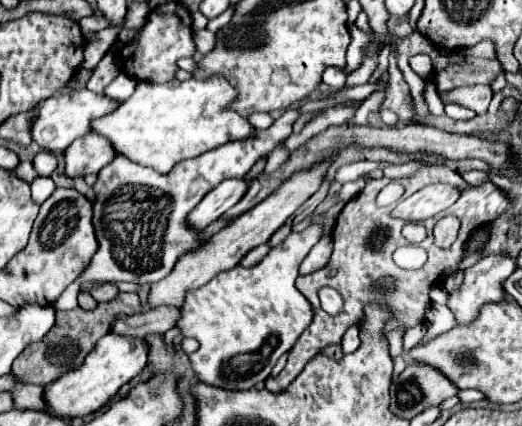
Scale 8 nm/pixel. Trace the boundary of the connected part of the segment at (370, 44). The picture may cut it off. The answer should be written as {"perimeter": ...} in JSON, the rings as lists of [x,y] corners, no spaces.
{"perimeter":[[[355,23],[349,25],[349,31],[351,31],[351,45],[347,51],[347,67],[345,67],[347,75],[361,67],[363,57],[375,57],[385,47],[383,35],[375,31],[361,31]]]}

